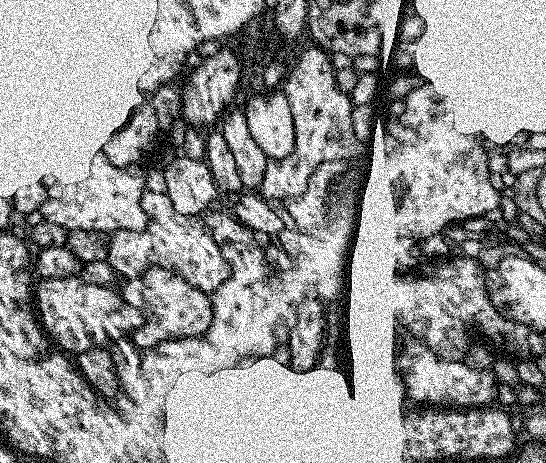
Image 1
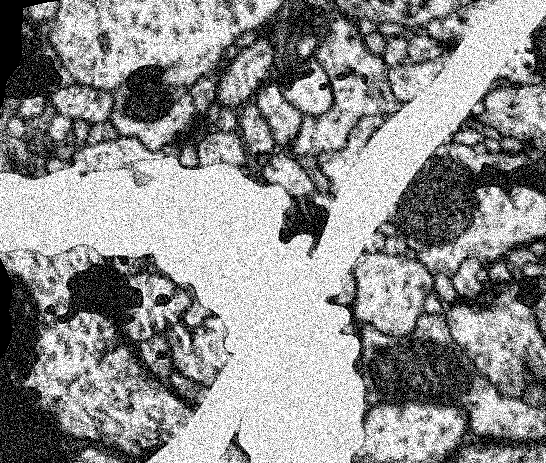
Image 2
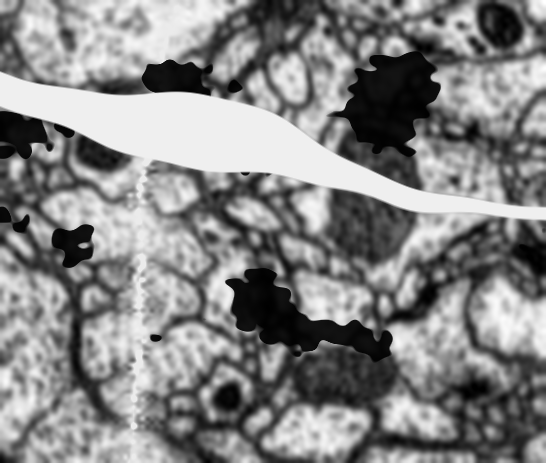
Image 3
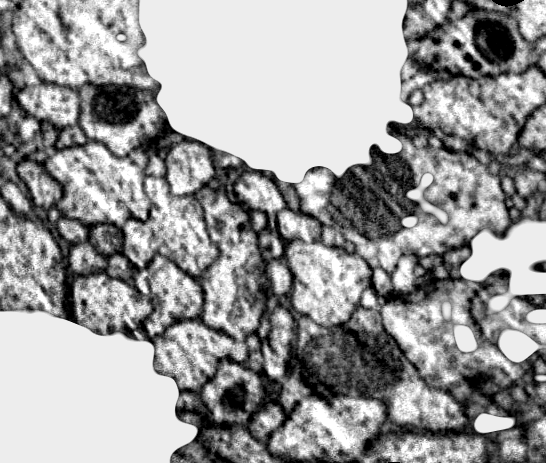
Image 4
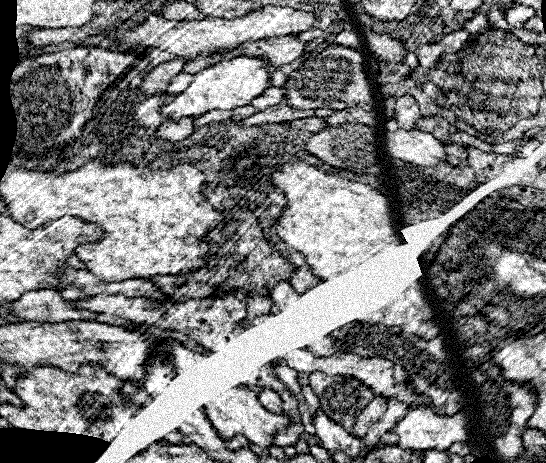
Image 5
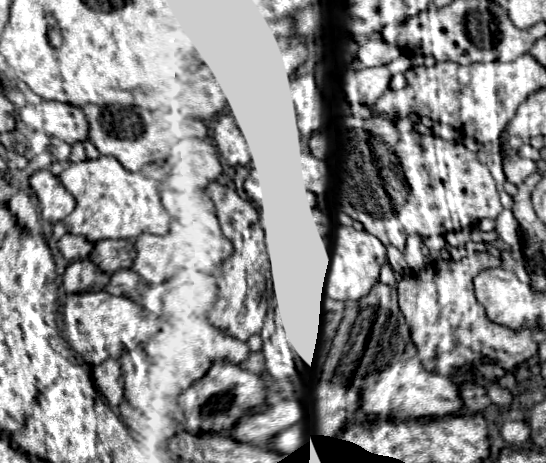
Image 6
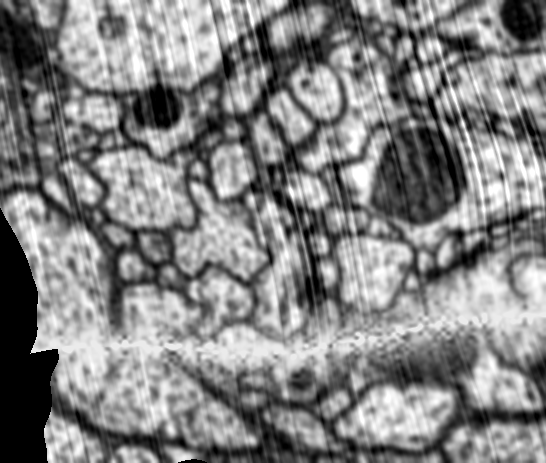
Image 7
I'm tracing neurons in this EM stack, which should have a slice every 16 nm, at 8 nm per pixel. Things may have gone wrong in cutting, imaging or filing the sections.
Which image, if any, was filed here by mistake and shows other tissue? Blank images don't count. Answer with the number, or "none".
5

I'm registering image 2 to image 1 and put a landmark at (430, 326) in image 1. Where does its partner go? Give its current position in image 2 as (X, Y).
(490, 360)

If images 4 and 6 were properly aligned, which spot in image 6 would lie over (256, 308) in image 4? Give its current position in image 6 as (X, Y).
(261, 308)

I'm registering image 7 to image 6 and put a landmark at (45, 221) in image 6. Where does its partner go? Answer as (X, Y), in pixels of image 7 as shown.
(80, 206)

